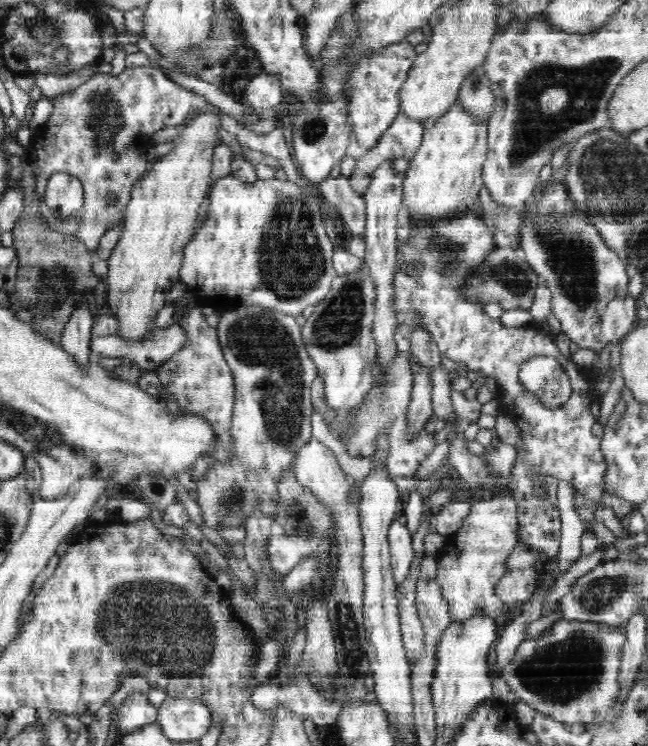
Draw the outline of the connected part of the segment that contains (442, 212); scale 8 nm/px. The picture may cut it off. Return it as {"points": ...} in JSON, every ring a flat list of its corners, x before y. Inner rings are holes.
{"points":[[456,103,436,118,432,128,425,130,421,145,410,158,401,183,401,207,408,210,412,228,430,228,438,222,452,220,470,210,479,199,478,191,483,185,483,166,488,154,488,124,478,125]]}

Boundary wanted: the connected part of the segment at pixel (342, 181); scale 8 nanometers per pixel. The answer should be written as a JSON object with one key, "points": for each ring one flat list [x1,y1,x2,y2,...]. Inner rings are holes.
{"points":[[343,175,328,177,319,186,317,194,326,205,336,206,349,236,360,235,363,238,366,222,365,200,363,195,350,187,348,179,349,177]]}

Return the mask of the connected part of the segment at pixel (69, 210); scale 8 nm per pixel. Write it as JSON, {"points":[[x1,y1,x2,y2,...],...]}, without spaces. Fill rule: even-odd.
{"points":[[67,172,53,174,48,178,44,200,56,220,70,217,84,204,85,194,82,183]]}

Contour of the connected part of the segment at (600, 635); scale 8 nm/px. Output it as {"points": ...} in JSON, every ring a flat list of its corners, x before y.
{"points":[[560,620,555,622,550,629,542,632,538,638,526,639,516,649,516,654,512,658,512,662,502,668,500,676,504,678,508,684,510,690,517,696,517,700,522,700,528,706,531,706,536,711,540,711,542,714,548,715,556,722,562,722,566,724,596,724,596,722,604,722,607,720,608,712,610,708,616,704,616,696,620,692,620,681,618,681,618,674,620,674,622,648,626,644,626,633,624,628,608,628,608,625,598,624,594,626,591,622,582,622,578,620]]}

